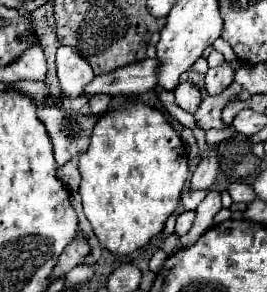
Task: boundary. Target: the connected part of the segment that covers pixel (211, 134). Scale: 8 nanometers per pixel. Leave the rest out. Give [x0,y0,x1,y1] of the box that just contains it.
[205,128,237,146]

